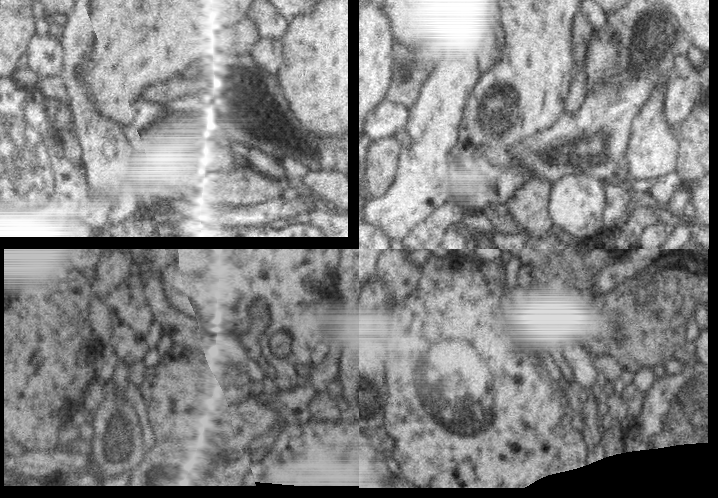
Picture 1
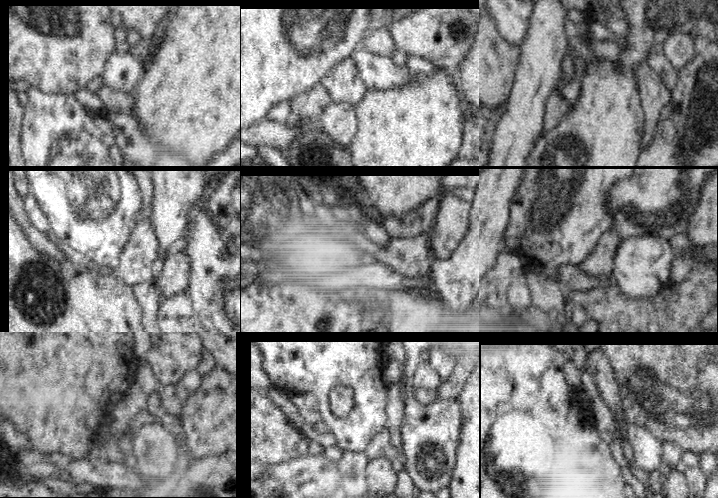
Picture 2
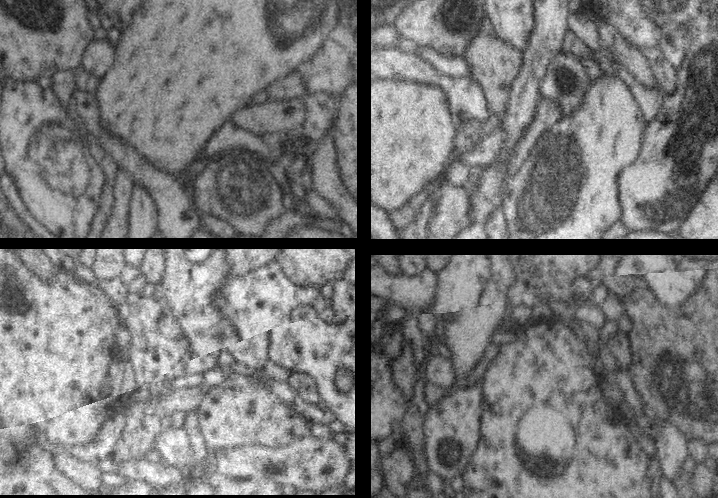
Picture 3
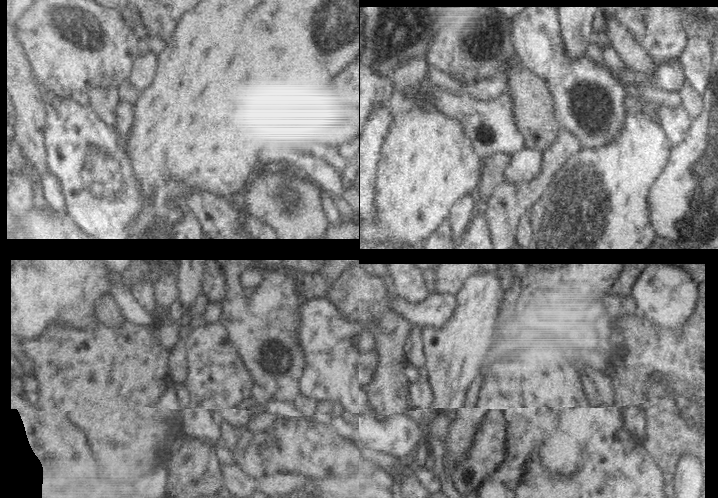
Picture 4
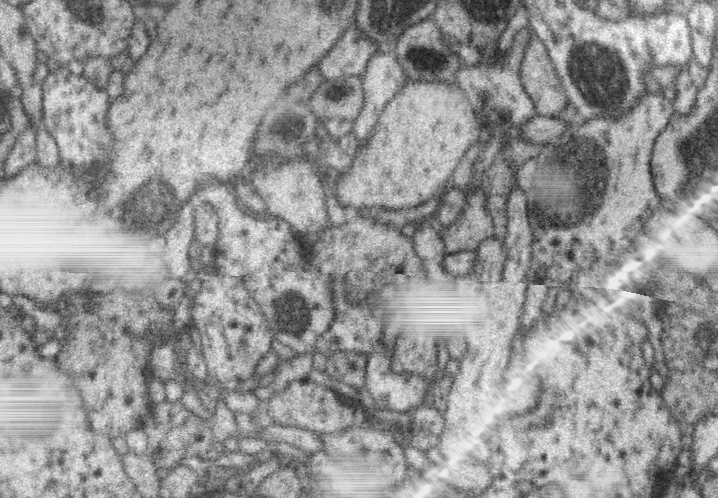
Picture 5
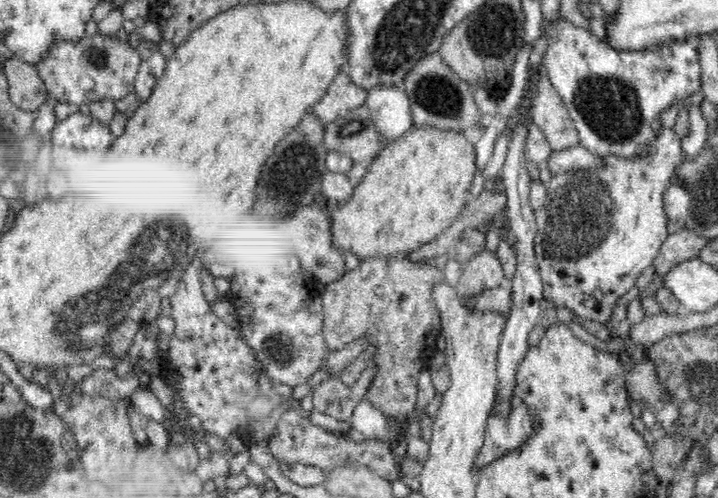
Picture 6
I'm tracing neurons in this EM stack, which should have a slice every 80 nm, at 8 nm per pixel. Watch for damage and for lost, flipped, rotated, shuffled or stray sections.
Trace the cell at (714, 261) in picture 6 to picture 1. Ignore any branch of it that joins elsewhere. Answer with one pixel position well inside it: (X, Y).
(653, 153)

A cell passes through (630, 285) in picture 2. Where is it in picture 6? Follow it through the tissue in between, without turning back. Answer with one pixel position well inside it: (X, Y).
(699, 287)

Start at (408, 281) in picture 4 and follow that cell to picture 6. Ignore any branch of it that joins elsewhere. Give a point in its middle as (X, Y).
(448, 480)

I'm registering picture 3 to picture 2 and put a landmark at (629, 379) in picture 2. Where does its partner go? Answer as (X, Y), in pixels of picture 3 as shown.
(653, 369)

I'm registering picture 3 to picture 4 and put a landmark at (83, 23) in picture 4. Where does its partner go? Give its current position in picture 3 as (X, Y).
(41, 7)

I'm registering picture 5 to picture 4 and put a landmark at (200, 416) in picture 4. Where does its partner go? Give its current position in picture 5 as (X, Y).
(186, 369)

